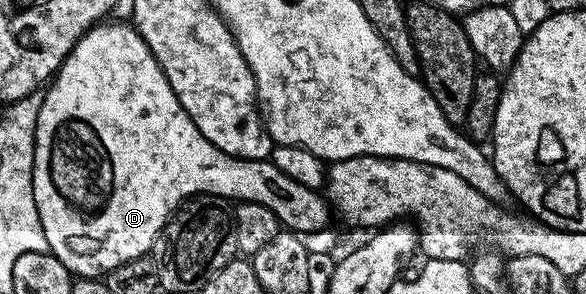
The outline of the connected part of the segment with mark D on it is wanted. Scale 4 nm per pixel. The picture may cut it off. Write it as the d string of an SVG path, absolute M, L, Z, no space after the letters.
M101 22L88 29L84 37L72 48L72 53L60 63L60 69L56 71L44 92L44 101L38 110L38 122L36 123L36 145L34 146L34 170L32 171L32 185L34 186L34 202L38 206L38 214L42 222L42 230L46 234L48 251L66 266L66 270L73 277L100 278L112 272L118 266L129 264L134 258L149 255L154 245L161 239L164 226L168 223L172 213L184 203L190 196L204 194L209 191L208 180L224 180L223 199L228 202L258 202L258 206L266 206L266 210L274 210L274 214L280 219L285 229L297 234L305 232L323 232L329 227L330 205L323 195L315 188L302 186L302 182L294 182L274 166L271 159L243 160L237 156L226 154L214 146L194 126L190 114L178 102L162 66L150 54L146 42L136 33L135 28L128 22Z

